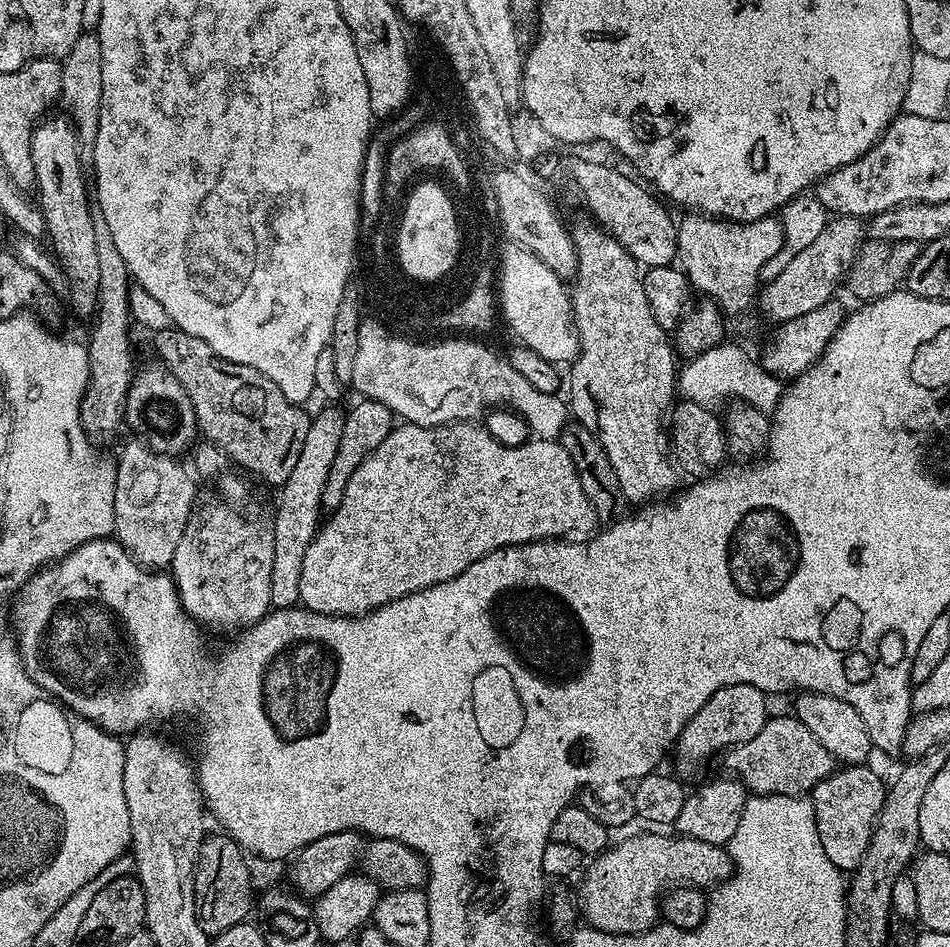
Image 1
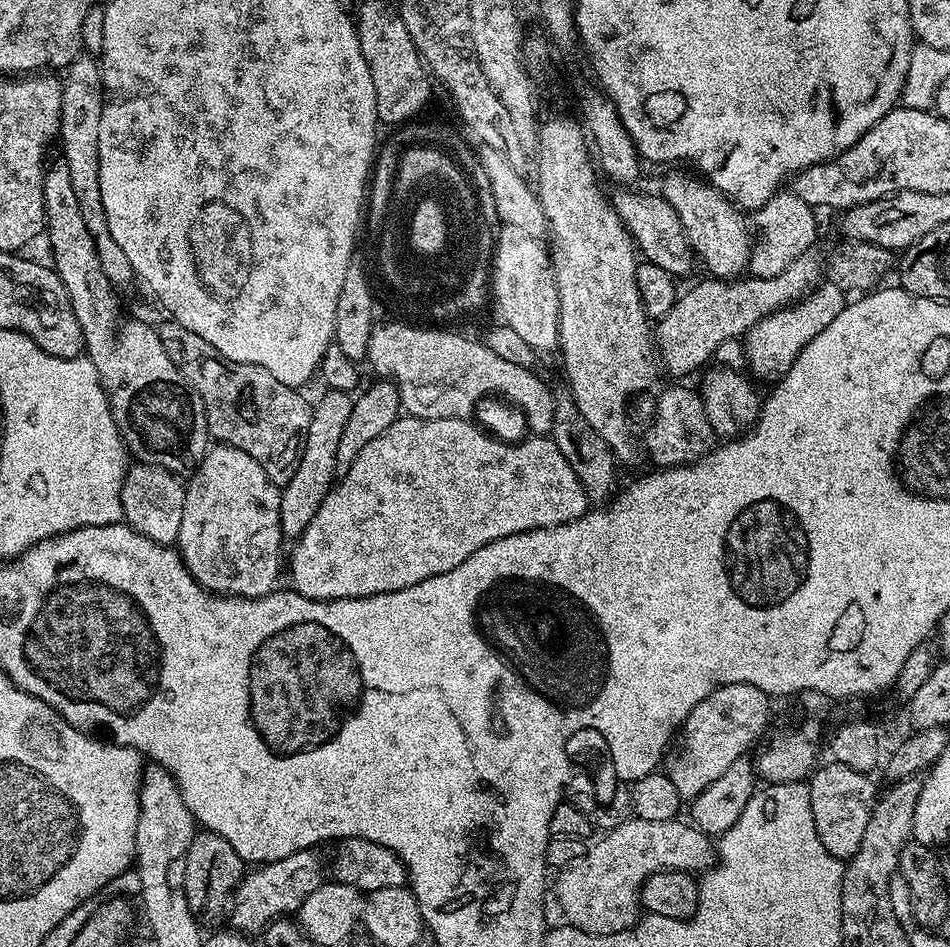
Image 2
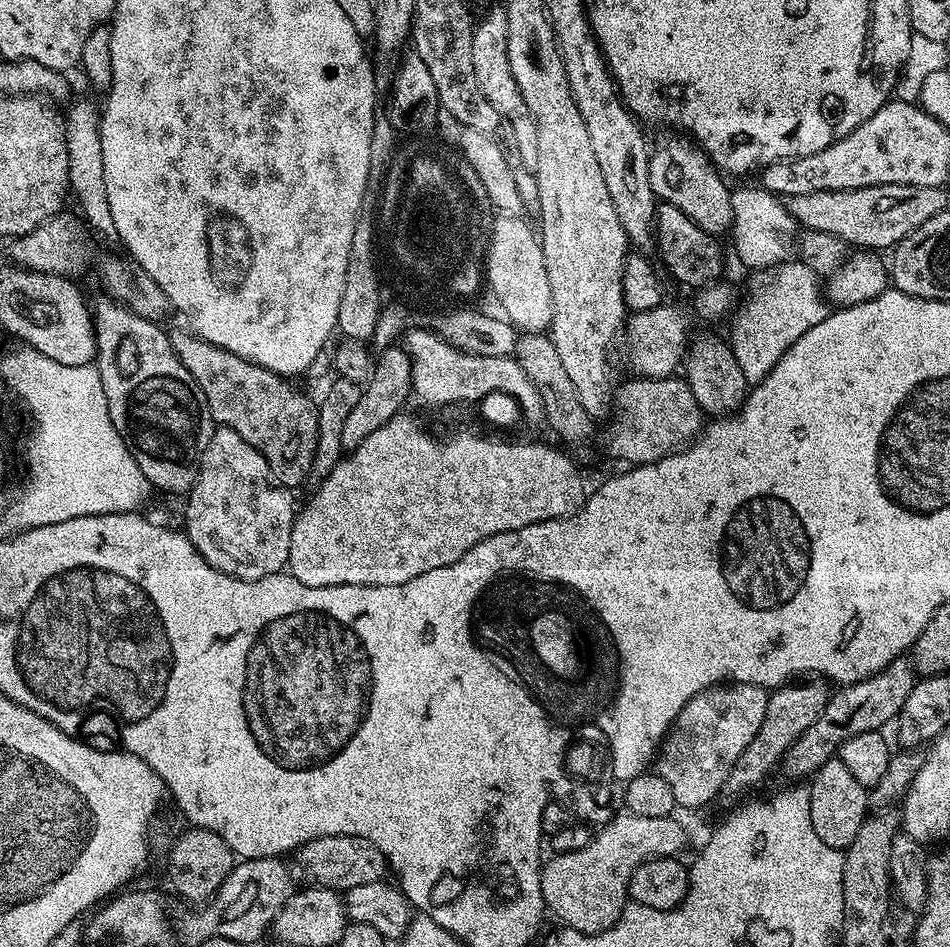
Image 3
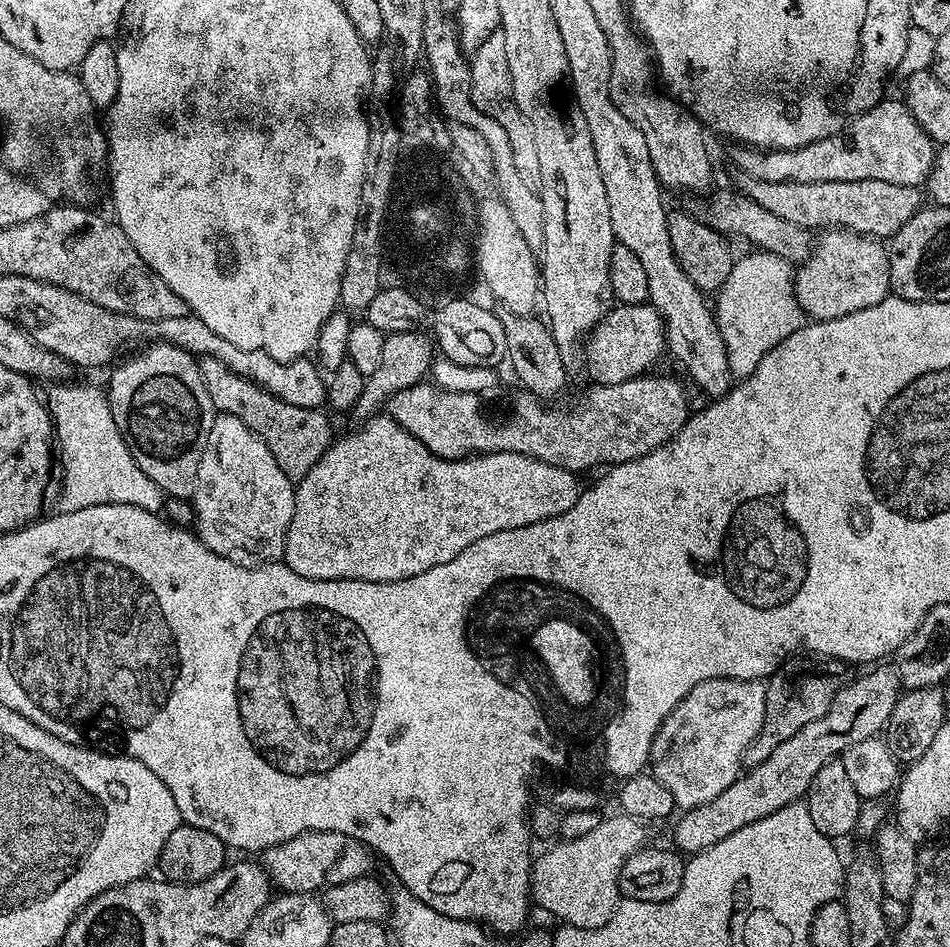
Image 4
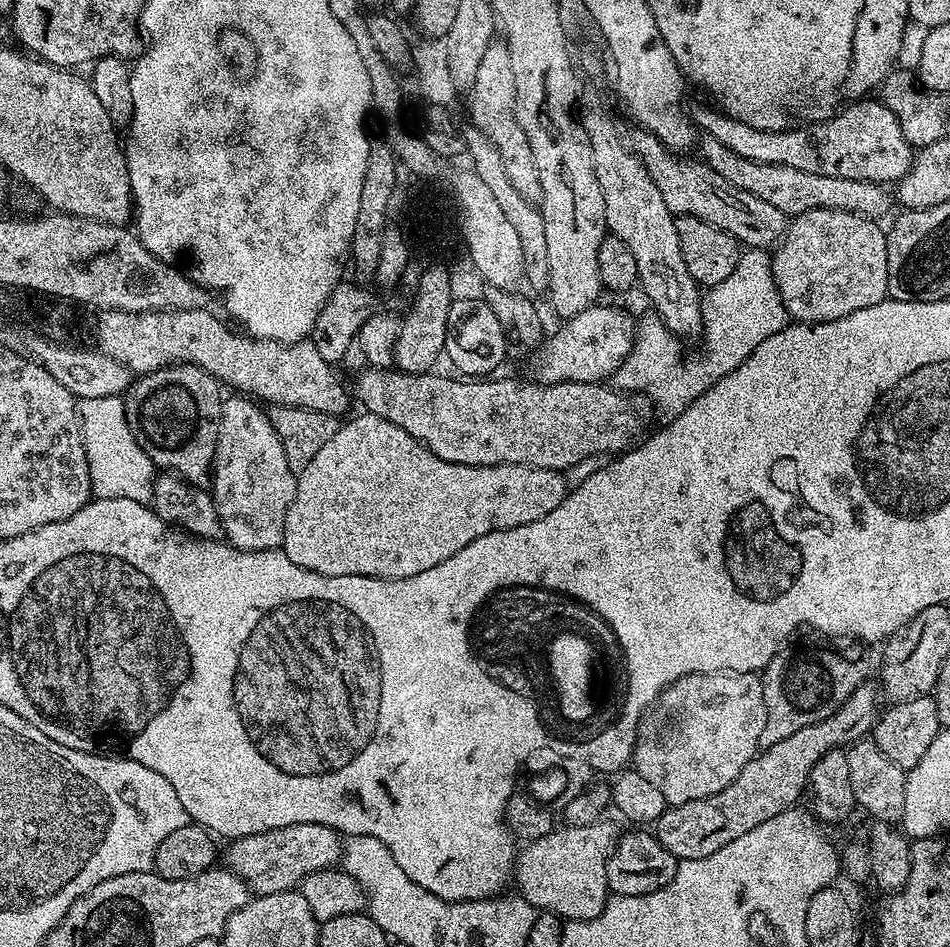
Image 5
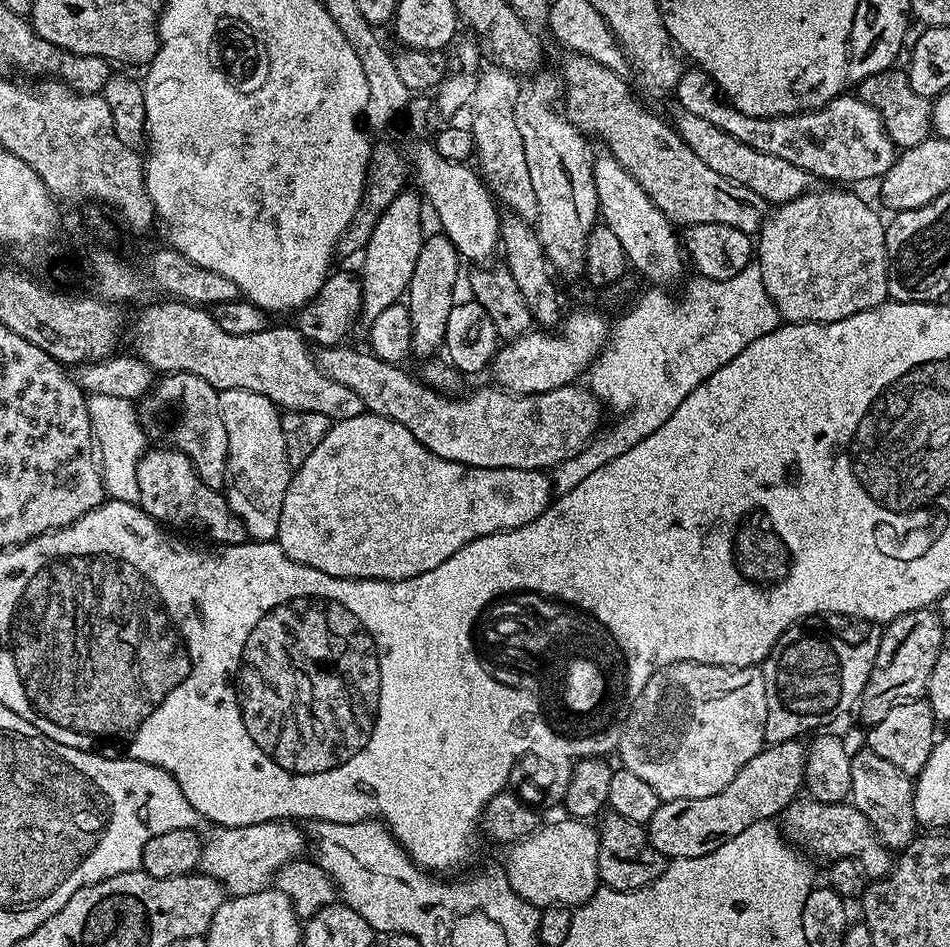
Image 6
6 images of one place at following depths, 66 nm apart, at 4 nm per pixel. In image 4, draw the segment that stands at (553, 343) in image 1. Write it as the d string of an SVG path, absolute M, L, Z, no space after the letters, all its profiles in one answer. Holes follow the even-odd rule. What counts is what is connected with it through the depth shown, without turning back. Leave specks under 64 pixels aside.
M499 198L479 201L478 231L474 236L474 264L480 267L480 276L484 279L485 286L504 303L503 307L507 311L526 316L533 311L535 304L537 307L542 292L537 253L526 246L522 230L518 230L514 218L510 218L510 210L506 210L503 200Z

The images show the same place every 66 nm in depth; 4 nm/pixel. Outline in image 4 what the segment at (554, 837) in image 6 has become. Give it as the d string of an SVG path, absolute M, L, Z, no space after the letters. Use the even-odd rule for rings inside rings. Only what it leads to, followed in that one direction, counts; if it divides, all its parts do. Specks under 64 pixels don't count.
M606 816L590 834L582 834L582 838L573 840L561 839L560 844L548 848L532 861L531 899L540 908L545 908L552 916L565 920L573 928L597 928L602 926L614 914L616 905L620 903L620 871L622 866L639 848L645 847L645 825L635 816Z

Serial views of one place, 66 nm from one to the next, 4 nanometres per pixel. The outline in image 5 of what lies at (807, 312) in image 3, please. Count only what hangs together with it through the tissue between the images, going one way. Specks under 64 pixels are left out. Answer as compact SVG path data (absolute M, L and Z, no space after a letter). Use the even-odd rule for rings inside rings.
M748 248L741 251L734 274L730 274L730 278L725 278L723 282L711 285L701 295L700 305L704 323L702 333L704 349L701 352L696 352L693 356L684 356L684 348L680 345L683 344L681 337L675 336L660 321L659 316L649 314L649 316L638 320L636 342L628 357L622 362L622 366L618 366L614 377L615 387L619 391L648 397L654 405L655 411L659 415L660 412L664 415L665 421L673 420L675 416L682 414L682 410L686 410L686 406L690 406L690 402L694 402L706 390L710 390L712 384L718 382L718 378L730 374L738 366L742 366L742 362L746 362L746 358L750 358L750 354L754 354L754 350L758 350L758 346L762 346L762 342L766 342L766 338L770 338L770 334L778 334L778 330L788 327L790 323L788 311L778 294L778 286L772 273L771 255L763 248Z

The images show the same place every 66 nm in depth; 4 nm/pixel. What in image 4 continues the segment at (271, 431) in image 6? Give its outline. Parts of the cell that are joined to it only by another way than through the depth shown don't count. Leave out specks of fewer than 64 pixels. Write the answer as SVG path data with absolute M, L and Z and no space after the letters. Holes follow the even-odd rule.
M220 414L214 426L210 426L198 466L196 493L190 503L194 509L194 524L199 538L210 550L214 550L214 554L235 564L249 566L276 562L283 557L286 534L290 530L290 518L294 518L296 505L294 482L282 474L282 466L274 462L270 446L266 446L260 435L242 422L242 418Z

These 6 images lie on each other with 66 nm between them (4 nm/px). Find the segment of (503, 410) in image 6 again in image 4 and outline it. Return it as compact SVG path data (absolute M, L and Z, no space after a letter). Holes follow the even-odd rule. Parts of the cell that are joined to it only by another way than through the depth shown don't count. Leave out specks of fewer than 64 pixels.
M652 375L637 376L634 380L617 384L593 383L592 388L586 389L577 398L576 404L568 404L565 408L555 408L552 405L555 403L545 402L530 391L520 390L512 400L512 412L505 416L491 416L480 401L483 399L477 394L455 392L437 387L432 382L421 382L398 390L398 394L388 399L386 412L394 418L394 422L398 422L398 426L402 426L402 430L414 434L422 446L444 460L462 460L466 456L478 456L485 452L513 452L550 462L573 474L581 474L587 468L596 468L599 464L611 466L642 458L674 438L678 430L682 430L690 415L688 396L683 386L668 376Z

